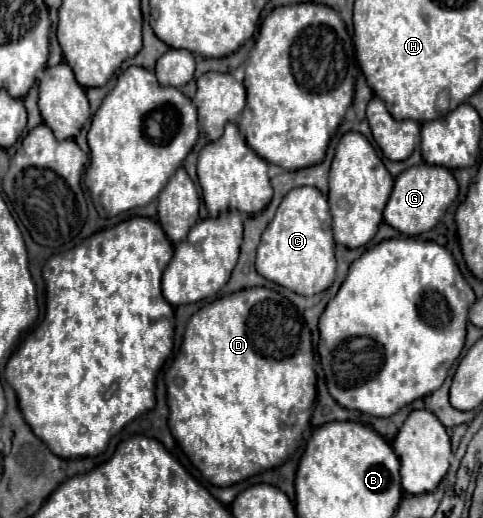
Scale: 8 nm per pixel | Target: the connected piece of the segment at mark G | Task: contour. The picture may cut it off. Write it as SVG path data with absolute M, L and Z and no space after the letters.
M414 165L396 177L394 189L384 209L384 221L404 235L420 235L430 231L446 213L450 203L458 195L458 183L446 167L436 165Z

